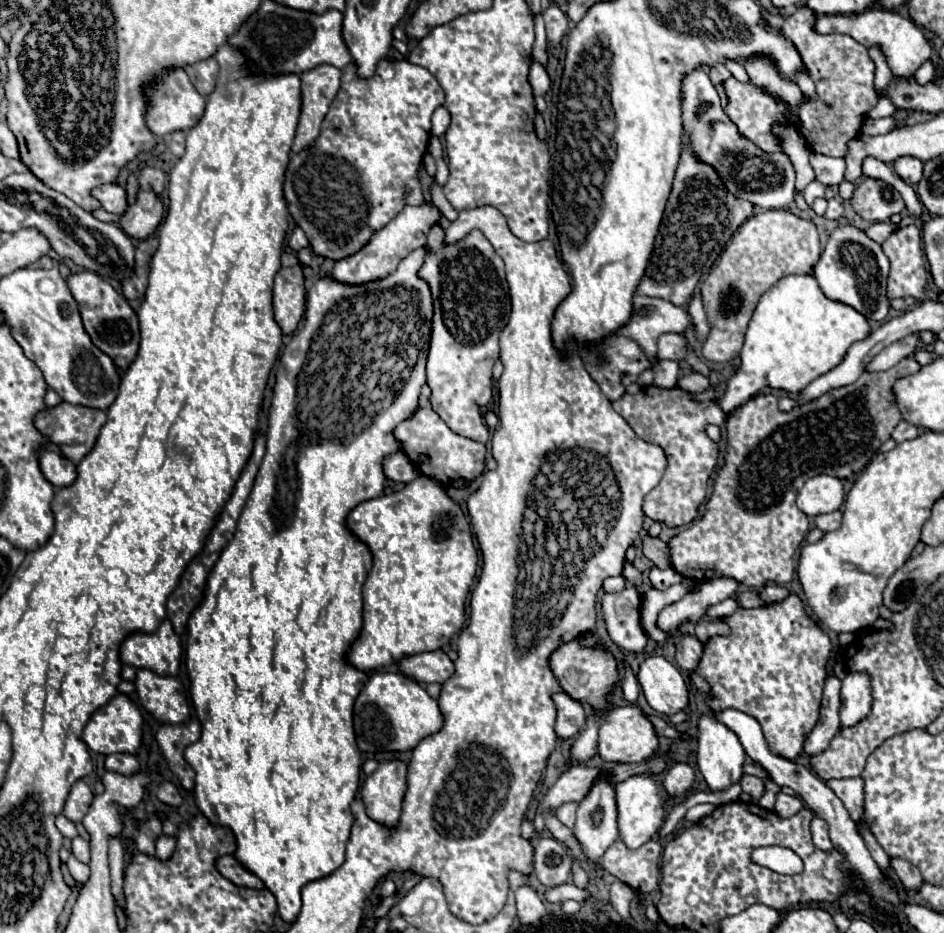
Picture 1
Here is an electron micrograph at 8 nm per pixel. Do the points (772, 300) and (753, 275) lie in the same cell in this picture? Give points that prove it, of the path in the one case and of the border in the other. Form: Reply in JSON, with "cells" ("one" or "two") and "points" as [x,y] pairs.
{"cells":"two","points":[[739,355],[745,340],[749,321],[762,294],[786,276],[812,273]]}

